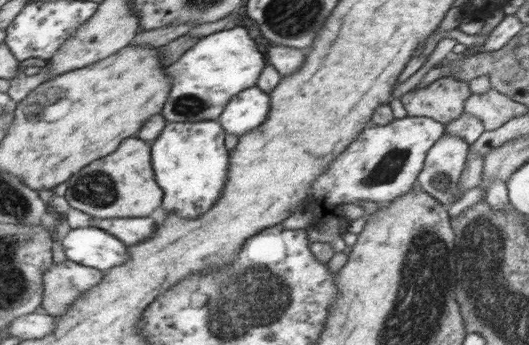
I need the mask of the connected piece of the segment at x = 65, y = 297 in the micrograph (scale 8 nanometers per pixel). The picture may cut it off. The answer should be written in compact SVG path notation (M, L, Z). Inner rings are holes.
M68 259L54 265L44 276L42 308L51 316L65 316L86 292L103 282L106 273Z

